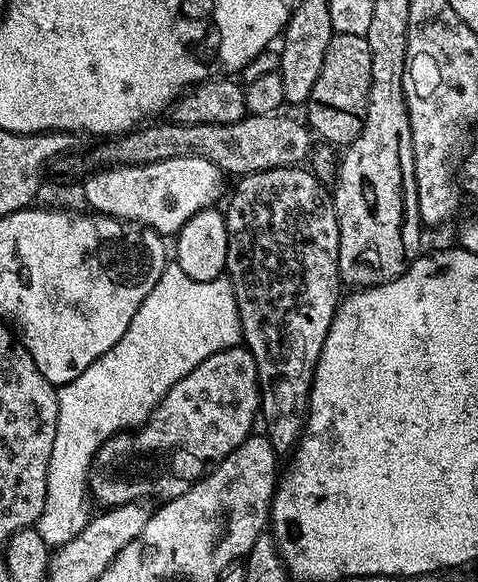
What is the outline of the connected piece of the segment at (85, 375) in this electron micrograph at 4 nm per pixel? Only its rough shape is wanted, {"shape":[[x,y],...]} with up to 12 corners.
{"shape":[[167,264],[128,331],[72,383],[40,539],[92,516],[90,465],[208,355],[242,341],[225,276]]}

